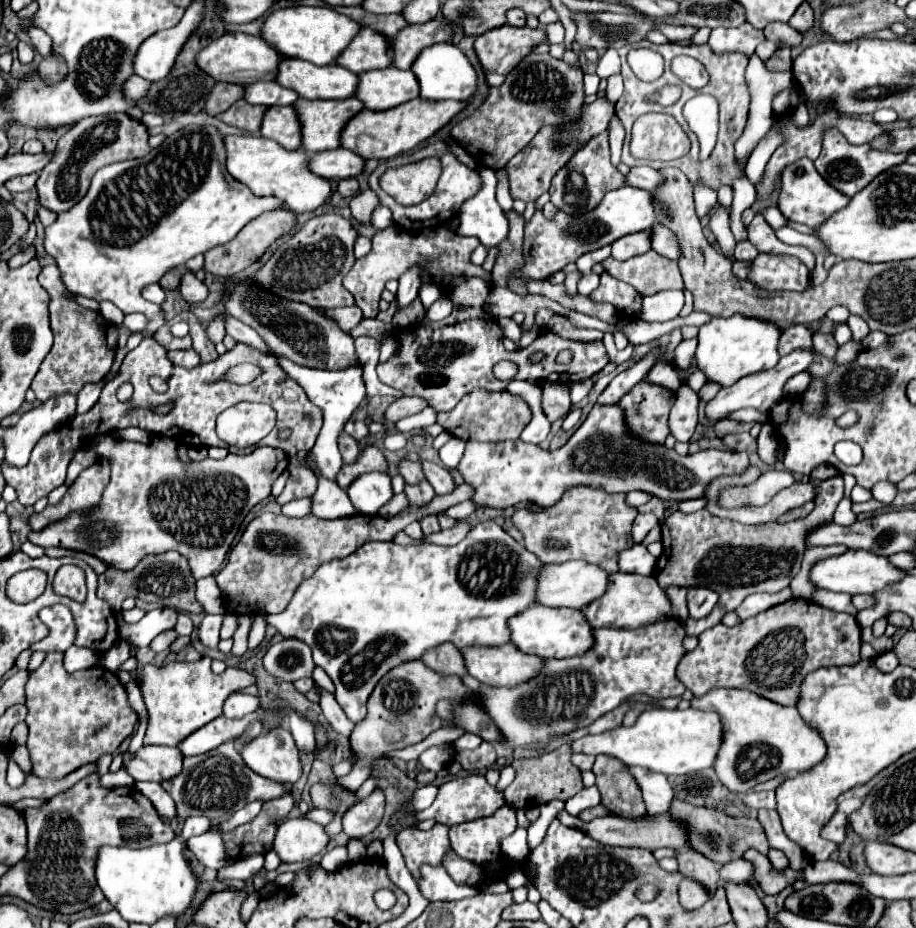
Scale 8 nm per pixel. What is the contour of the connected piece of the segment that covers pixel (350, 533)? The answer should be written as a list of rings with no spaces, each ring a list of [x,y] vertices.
[[[409,505],[405,515],[385,519],[381,515],[351,515],[345,519],[319,519],[307,515],[291,519],[285,515],[263,513],[255,517],[241,541],[231,549],[225,567],[215,575],[221,589],[225,607],[233,615],[255,613],[281,613],[287,607],[287,599],[293,597],[297,583],[313,575],[325,561],[351,555],[367,541],[393,541],[393,537],[411,521],[419,521],[427,515],[427,507]]]

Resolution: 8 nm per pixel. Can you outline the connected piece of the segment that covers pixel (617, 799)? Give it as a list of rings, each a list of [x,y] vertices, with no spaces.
[[[607,755],[597,757],[593,773],[597,777],[601,805],[611,815],[641,819],[647,815],[647,809],[641,791],[637,791],[637,783],[633,783],[631,775],[625,775],[625,767],[627,765],[621,765],[617,759],[609,759]]]

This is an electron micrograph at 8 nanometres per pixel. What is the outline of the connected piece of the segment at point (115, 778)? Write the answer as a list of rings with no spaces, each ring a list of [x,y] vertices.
[[[117,771],[117,773],[105,773],[99,779],[99,783],[101,783],[101,787],[113,789],[113,787],[131,787],[135,781],[129,775],[125,775],[125,771]]]

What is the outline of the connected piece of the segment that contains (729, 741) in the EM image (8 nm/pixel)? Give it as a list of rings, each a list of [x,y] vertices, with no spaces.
[[[715,687],[701,697],[693,697],[691,707],[715,711],[721,717],[723,737],[713,769],[729,791],[741,793],[775,775],[801,773],[825,757],[825,741],[817,731],[805,727],[795,707],[781,707],[761,695],[753,695],[753,691]]]

